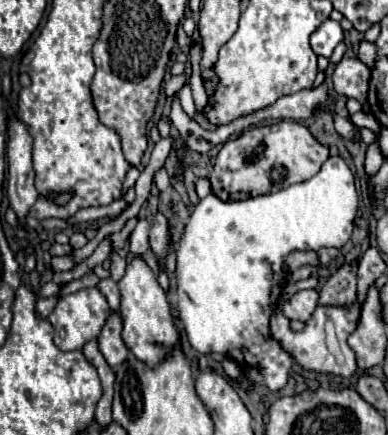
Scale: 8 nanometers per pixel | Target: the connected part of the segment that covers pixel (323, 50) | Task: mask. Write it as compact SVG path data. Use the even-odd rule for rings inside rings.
M327 20L323 22L323 26L319 26L319 30L311 36L311 48L317 56L325 56L329 58L335 50L335 46L343 40L343 30L339 26L339 22Z

